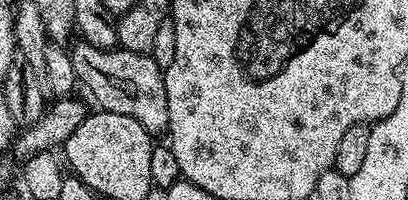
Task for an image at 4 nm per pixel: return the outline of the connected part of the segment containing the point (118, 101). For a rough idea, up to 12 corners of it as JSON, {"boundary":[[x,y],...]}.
{"boundary":[[78,40],[78,82],[98,108],[149,133],[169,127],[154,56]]}

